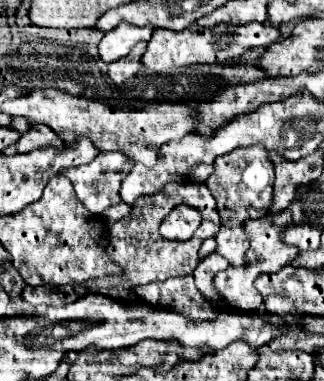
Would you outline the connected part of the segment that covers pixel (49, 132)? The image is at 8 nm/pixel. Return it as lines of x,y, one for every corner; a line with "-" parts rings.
32,125
32,129
20,137
16,149
18,153
30,153
32,149
44,149
44,147
60,149
60,145
64,145
64,141
58,137
54,129
50,129
48,125

